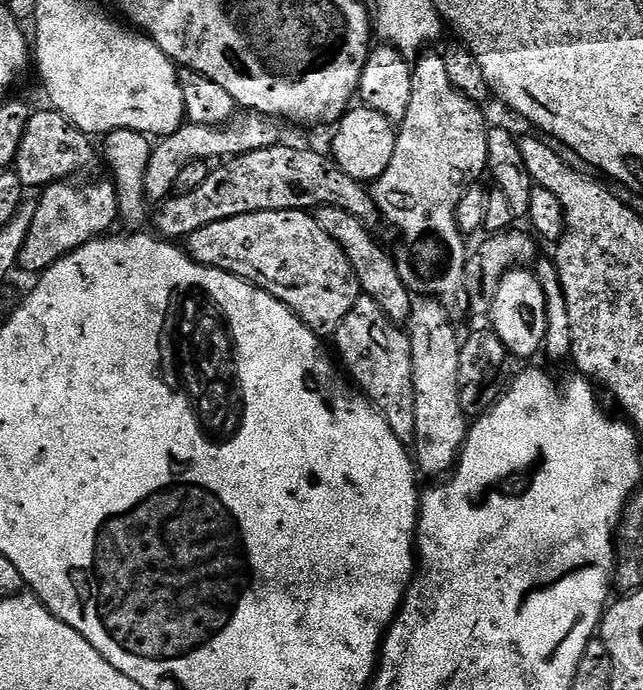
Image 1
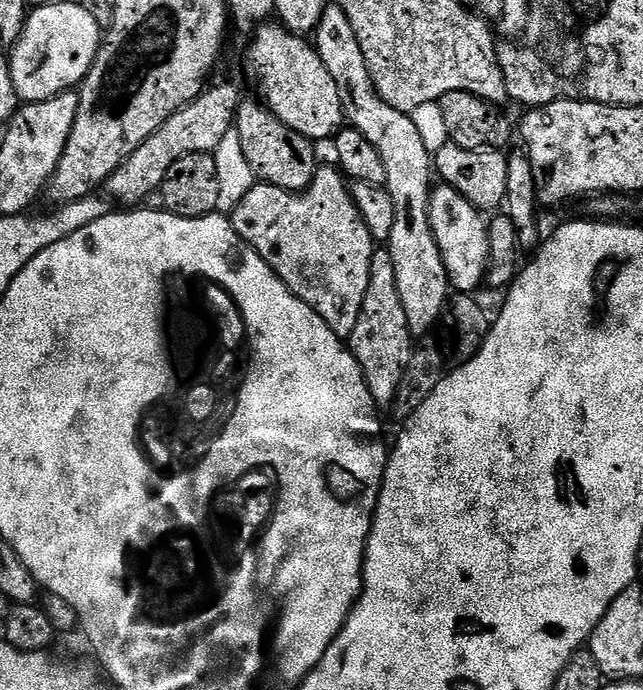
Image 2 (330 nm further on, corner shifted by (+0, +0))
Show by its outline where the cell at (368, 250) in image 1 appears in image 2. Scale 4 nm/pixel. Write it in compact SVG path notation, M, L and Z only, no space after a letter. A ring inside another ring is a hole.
M245 99L236 112L234 130L242 142L242 154L246 154L246 162L250 162L250 170L257 181L278 186L284 194L303 192L311 186L318 167L313 141L290 130L290 126L283 124L263 103L255 104Z

